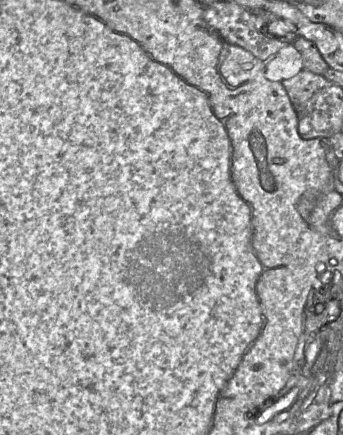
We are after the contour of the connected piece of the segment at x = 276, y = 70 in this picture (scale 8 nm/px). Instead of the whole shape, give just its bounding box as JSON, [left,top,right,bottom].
[263,44,303,81]

